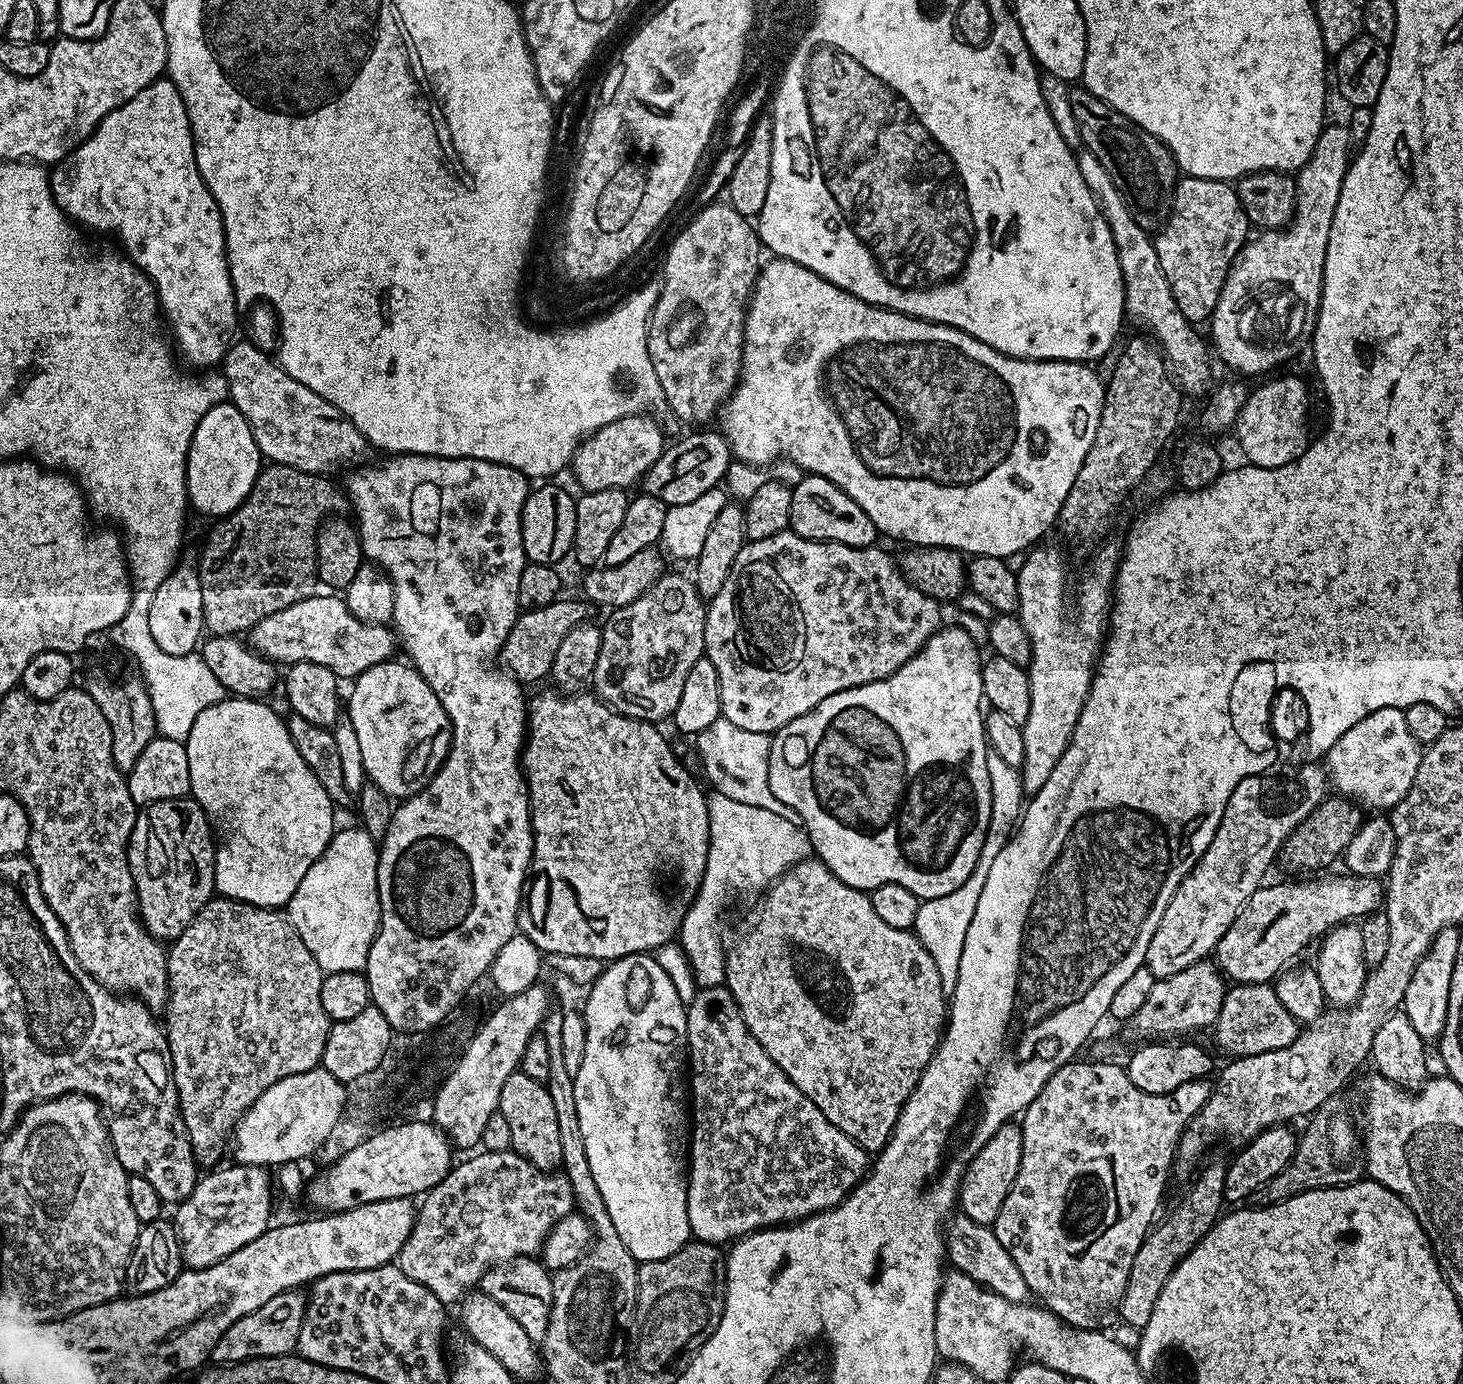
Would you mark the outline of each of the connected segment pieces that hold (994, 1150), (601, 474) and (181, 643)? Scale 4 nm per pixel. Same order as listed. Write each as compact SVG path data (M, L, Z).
M1009 1122L1003 1124L992 1135L990 1142L986 1142L986 1146L982 1146L982 1150L970 1161L968 1169L964 1171L958 1197L959 1211L976 1223L989 1226L995 1225L998 1210L1002 1210L1002 1202L1006 1202L1006 1194L1010 1194L1010 1190L1014 1186L1014 1178L1018 1178L1018 1166L1022 1166L1022 1130L1019 1123Z
M648 414L623 416L620 420L602 426L597 432L590 432L576 447L572 455L570 472L576 475L584 492L610 490L611 488L631 489L631 484L639 485L644 476L658 462L664 453L666 439L664 432L651 420Z
M193 548L188 552L185 551L181 560L153 594L150 610L148 610L148 621L154 641L171 656L180 657L195 653L206 630L202 611L199 551Z

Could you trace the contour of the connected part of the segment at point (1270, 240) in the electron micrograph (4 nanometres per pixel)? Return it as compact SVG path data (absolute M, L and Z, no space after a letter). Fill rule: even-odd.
M1332 122L1325 123L1324 129L1320 131L1320 137L1318 138L1318 142L1314 146L1314 154L1310 154L1310 158L1302 167L1300 171L1295 173L1294 179L1296 182L1296 213L1292 215L1292 219L1288 221L1287 225L1282 228L1278 228L1275 230L1264 230L1259 233L1260 237L1255 240L1255 238L1249 239L1247 243L1245 243L1244 247L1240 250L1240 255L1237 256L1236 261L1232 264L1232 269L1228 272L1228 277L1226 278L1226 282L1222 286L1222 294L1218 298L1218 306L1214 306L1214 310L1212 311L1212 319L1210 321L1210 327L1212 327L1212 340L1210 336L1210 344L1214 349L1215 355L1216 352L1220 355L1220 360L1225 364L1228 368L1233 368L1236 372L1241 372L1244 376L1260 376L1263 377L1265 374L1272 374L1277 371L1275 370L1279 364L1284 364L1288 359L1291 358L1295 352L1300 352L1309 347L1310 341L1312 339L1312 331L1314 330L1314 326L1316 325L1316 316L1320 313L1320 288L1324 285L1324 263L1326 262L1326 246L1330 242L1330 226L1334 222L1334 210L1338 206L1338 198L1342 194L1342 182L1346 178L1346 174L1348 173L1348 166L1350 163L1350 152L1348 156L1348 148L1351 149L1353 147L1352 136L1349 134L1347 127L1343 123L1340 124L1332 124ZM1282 280L1294 280L1292 282L1292 300L1286 296L1286 294L1282 294ZM1242 300L1286 300L1288 305L1292 307L1292 321L1290 322L1290 330L1288 331L1288 337L1282 338L1282 340L1278 340L1282 346L1276 346L1276 348L1272 348L1268 342L1264 342L1264 338L1262 338L1262 334L1258 334L1258 326L1256 326L1256 316L1258 316L1258 312L1256 312L1256 308L1254 306L1240 306L1242 304Z

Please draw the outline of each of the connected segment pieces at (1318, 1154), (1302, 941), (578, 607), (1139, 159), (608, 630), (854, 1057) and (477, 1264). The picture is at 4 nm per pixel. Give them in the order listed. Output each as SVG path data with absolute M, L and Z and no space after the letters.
M1340 1098L1327 1100L1307 1121L1308 1129L1299 1133L1296 1153L1288 1165L1274 1178L1270 1178L1250 1198L1256 1206L1277 1204L1294 1198L1303 1192L1317 1192L1323 1188L1341 1188L1343 1184L1354 1184L1365 1175L1362 1159L1362 1136L1358 1124L1352 1121Z
M1343 875L1328 876L1325 880L1306 878L1303 879L1306 881L1302 884L1265 883L1257 892L1250 894L1250 898L1241 906L1240 913L1234 918L1230 930L1226 930L1226 934L1222 934L1222 938L1217 942L1214 953L1216 967L1233 985L1267 984L1275 981L1276 977L1295 961L1292 959L1311 940L1319 941L1338 924L1346 924L1357 918L1371 916L1385 903L1386 888L1377 877Z
M557 598L554 603L541 608L521 611L516 617L503 648L498 653L503 667L525 686L531 686L535 680L540 680L543 676L545 679L551 673L554 666L554 654L558 654L558 646L561 645L562 638L566 638L566 634L570 634L574 626L583 624L589 619L589 605L583 599L564 599Z
M1083 86L1072 88L1070 106L1074 110L1074 118L1078 118L1081 145L1089 148L1094 158L1106 166L1114 186L1118 186L1118 194L1126 198L1126 206L1130 206L1130 214L1134 214L1134 222L1149 230L1159 229L1168 219L1178 179L1176 159L1170 150L1161 140L1154 138L1154 134L1130 122L1130 118L1104 104L1102 98Z
M691 575L661 576L659 582L638 600L615 609L608 621L602 624L602 650L598 650L598 666L590 681L595 695L614 712L621 712L635 720L667 721L682 698L682 685L690 666L704 655L704 614L706 601L700 596Z
M819 858L800 860L784 875L779 876L773 884L764 889L760 900L741 920L736 933L726 940L726 951L722 957L722 971L728 993L734 998L738 1010L742 1014L742 1022L758 1038L762 1050L770 1054L770 1058L858 1146L862 1146L869 1154L879 1153L888 1139L892 1137L894 1126L898 1122L898 1114L902 1106L910 1098L910 1094L918 1086L930 1058L940 1045L940 1038L946 1023L946 993L942 986L942 974L938 974L938 966L934 966L934 958L930 958L930 950L922 946L915 931L907 928L890 926L874 910L871 895L867 891L846 886L839 880Z
M511 1150L507 1152L477 1151L469 1160L457 1163L434 1186L423 1195L418 1206L413 1228L416 1256L413 1245L402 1246L398 1257L398 1267L406 1278L433 1290L440 1288L464 1288L472 1290L491 1268L508 1263L517 1258L532 1258L544 1247L544 1239L562 1218L566 1218L576 1208L576 1199L567 1176L556 1170L545 1171L534 1166Z

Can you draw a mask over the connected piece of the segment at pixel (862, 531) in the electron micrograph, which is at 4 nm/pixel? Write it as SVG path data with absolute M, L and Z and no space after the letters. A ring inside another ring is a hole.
M811 474L805 475L804 480L792 488L788 528L807 540L824 540L827 544L845 544L851 548L871 548L878 539L874 522L870 522L870 514L866 514L866 510L862 510L862 506L858 506L858 502L854 502L854 498L846 495L834 482Z

